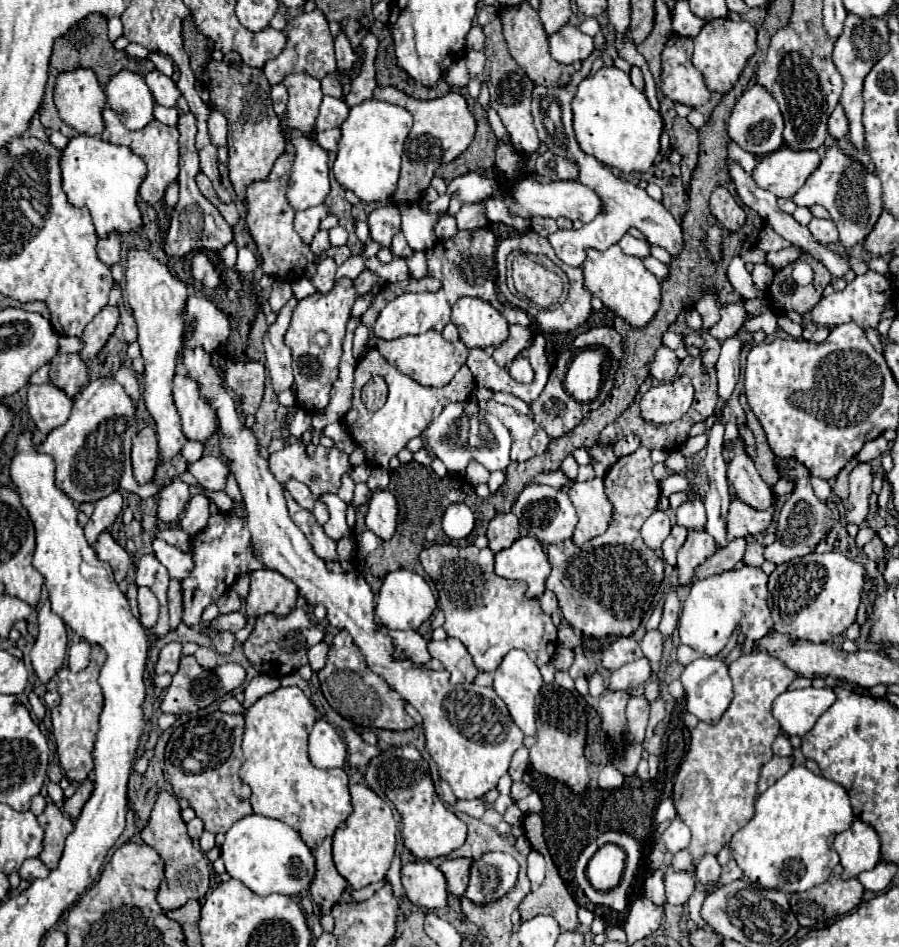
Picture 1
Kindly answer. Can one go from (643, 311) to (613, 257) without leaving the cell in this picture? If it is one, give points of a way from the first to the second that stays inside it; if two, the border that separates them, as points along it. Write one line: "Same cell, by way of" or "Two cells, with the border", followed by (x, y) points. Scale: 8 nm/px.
Same cell, by way of (628, 282)

